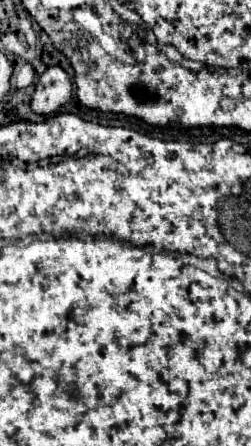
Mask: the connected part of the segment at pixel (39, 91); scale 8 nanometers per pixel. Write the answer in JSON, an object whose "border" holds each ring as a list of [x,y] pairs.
{"border":[[[48,67],[34,89],[32,111],[40,115],[56,113],[72,97],[72,83],[62,67]]]}

